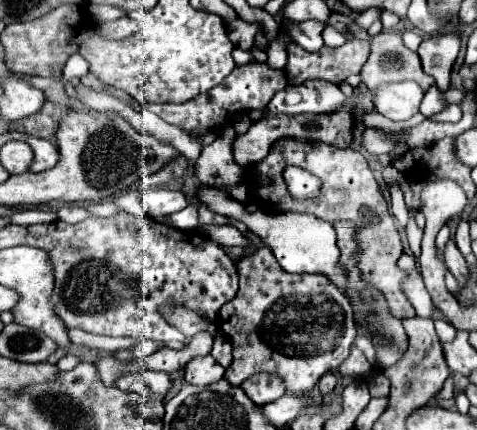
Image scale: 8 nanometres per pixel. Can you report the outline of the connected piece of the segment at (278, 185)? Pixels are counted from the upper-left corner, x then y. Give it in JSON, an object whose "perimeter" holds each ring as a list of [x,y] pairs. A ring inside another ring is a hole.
{"perimeter":[[[283,137],[273,143],[267,159],[261,161],[261,167],[263,169],[261,169],[259,193],[265,201],[281,205],[285,211],[299,209],[299,211],[311,213],[315,217],[327,219],[329,223],[335,223],[341,219],[353,221],[355,235],[357,235],[355,239],[361,245],[361,255],[357,259],[357,267],[361,269],[363,277],[367,281],[373,281],[375,287],[387,297],[389,311],[393,317],[399,317],[399,319],[415,317],[413,305],[401,291],[401,283],[405,281],[407,275],[397,267],[397,259],[403,253],[399,231],[389,213],[385,195],[383,195],[379,183],[375,181],[375,177],[367,165],[367,159],[359,151],[355,151],[351,147],[339,149],[339,147],[329,147],[323,143],[309,143],[309,141],[297,141],[293,137]],[[287,165],[297,165],[297,167],[317,175],[323,181],[321,195],[317,199],[313,199],[313,203],[297,203],[297,199],[289,199],[285,181],[281,177],[281,171]]]}

